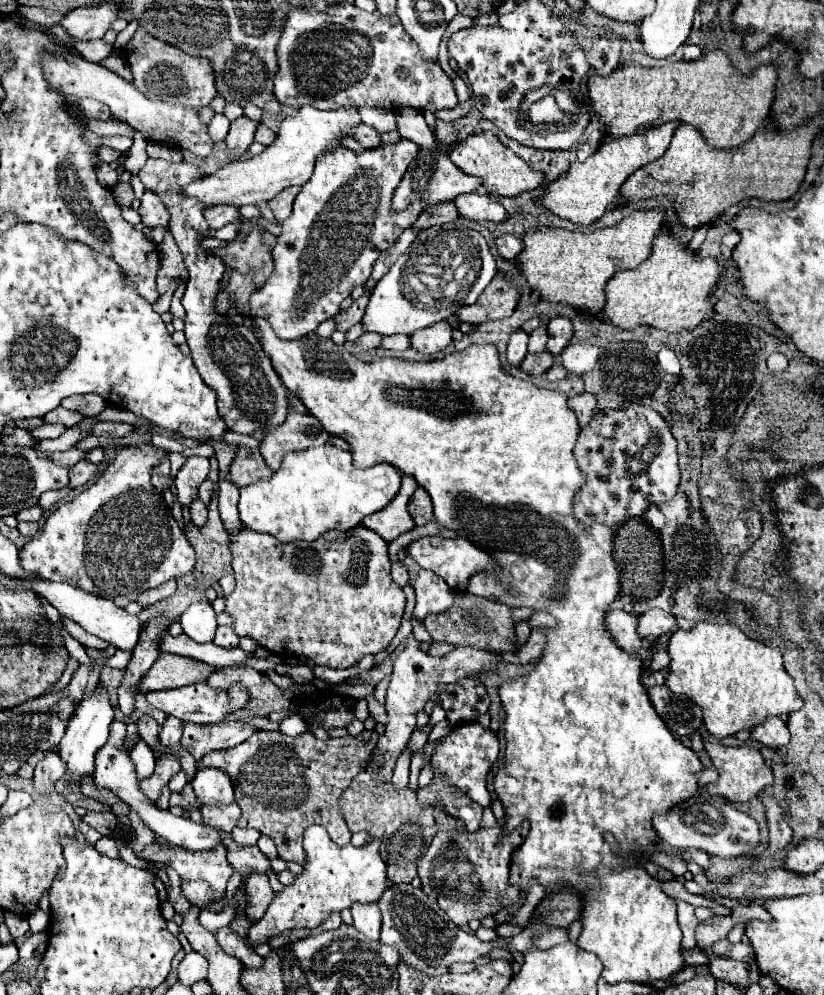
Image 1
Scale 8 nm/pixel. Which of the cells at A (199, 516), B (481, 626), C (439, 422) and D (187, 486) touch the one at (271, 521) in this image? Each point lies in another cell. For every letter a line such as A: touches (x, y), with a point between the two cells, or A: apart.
A: apart
B: apart
C: touches (374, 464)
D: apart

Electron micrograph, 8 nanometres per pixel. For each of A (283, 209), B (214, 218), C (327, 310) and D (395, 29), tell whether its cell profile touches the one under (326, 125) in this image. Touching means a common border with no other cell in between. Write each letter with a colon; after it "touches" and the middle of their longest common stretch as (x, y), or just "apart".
A: touches (283, 189)
B: touches (223, 204)
C: touches (315, 161)
D: touches (326, 110)

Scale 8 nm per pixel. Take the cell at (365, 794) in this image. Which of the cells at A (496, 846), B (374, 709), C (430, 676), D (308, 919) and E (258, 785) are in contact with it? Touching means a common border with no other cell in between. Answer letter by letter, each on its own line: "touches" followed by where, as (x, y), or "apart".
A: touches (431, 843)
B: apart
C: touches (374, 779)
D: touches (382, 859)
E: touches (341, 797)

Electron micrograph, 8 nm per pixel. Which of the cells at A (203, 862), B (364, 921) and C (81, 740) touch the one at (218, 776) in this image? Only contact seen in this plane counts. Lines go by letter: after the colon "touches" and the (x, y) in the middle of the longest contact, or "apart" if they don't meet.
A: apart
B: apart
C: apart

